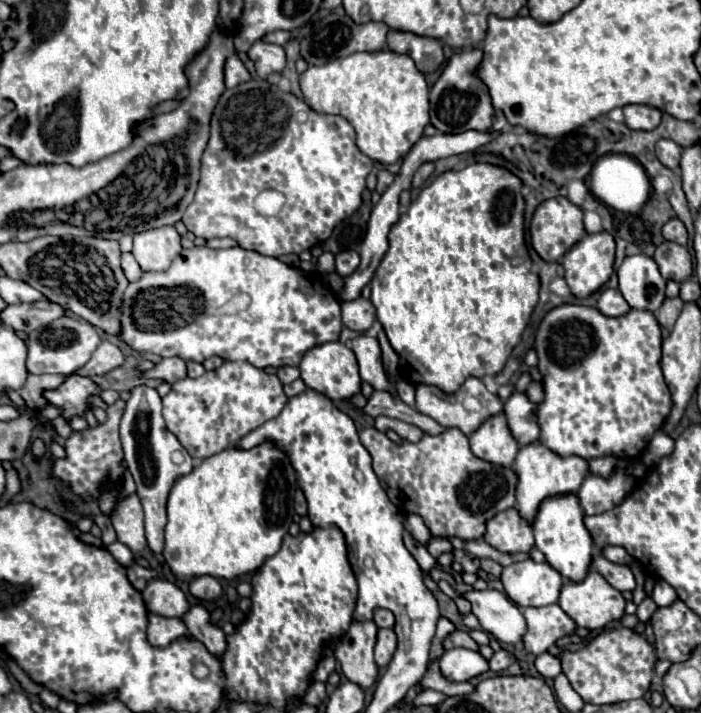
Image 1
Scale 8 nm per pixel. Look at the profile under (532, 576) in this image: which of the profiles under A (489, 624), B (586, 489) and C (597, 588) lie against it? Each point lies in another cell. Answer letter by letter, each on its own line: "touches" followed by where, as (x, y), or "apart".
A: touches (512, 601)
B: apart
C: touches (559, 592)

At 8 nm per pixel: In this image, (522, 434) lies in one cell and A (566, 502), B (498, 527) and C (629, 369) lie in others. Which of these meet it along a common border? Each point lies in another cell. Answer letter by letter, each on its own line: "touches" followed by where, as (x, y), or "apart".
A: apart
B: apart
C: touches (537, 422)

